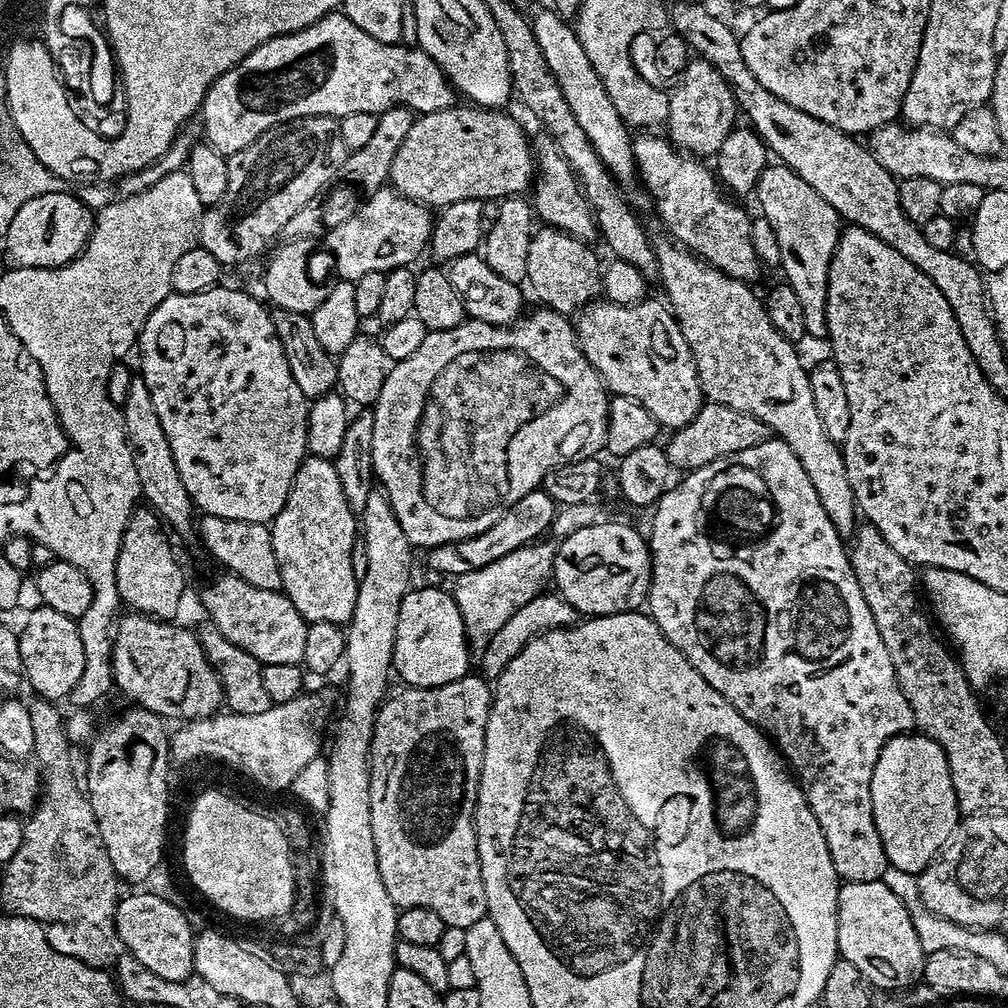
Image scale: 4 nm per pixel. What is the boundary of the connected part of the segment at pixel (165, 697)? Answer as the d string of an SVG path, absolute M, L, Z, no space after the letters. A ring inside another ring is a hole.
M129 611L127 615L121 615L114 625L112 678L115 687L120 687L132 699L129 701L169 721L180 719L180 722L191 722L217 715L224 704L224 688L220 685L218 674L210 666L195 631L191 627L183 628L182 625L176 624L177 622L157 620L155 616L146 616L134 611Z

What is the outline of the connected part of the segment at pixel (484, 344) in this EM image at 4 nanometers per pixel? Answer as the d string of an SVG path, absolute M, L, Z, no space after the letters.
M540 306L537 309L537 312L529 311L516 323L507 326L465 318L461 324L450 330L429 332L426 338L422 338L422 346L418 346L418 350L414 350L410 358L402 358L389 367L382 394L378 394L371 409L374 414L372 474L390 502L398 522L402 525L402 531L406 533L406 538L417 549L427 550L439 544L454 544L458 540L482 534L482 530L494 526L494 522L498 522L498 518L502 518L502 514L513 508L523 496L537 491L551 468L575 460L583 452L596 454L604 448L610 399L604 380L596 373L594 366L590 366L586 354L582 354L573 321L553 308Z

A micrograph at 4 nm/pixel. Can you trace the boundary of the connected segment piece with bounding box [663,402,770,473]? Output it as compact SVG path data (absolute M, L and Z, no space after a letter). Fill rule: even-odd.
M705 402L700 405L698 414L686 422L686 426L675 429L671 433L668 444L663 445L673 469L684 468L685 473L705 468L710 462L721 460L728 454L738 454L738 450L750 450L750 446L758 446L770 438L770 430L758 418L750 414L742 414L742 410L734 410L730 406L722 406Z

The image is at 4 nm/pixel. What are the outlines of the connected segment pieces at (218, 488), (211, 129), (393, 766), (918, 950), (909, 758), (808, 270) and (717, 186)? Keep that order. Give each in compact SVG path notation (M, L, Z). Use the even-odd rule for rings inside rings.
M217 286L198 294L181 292L167 296L150 314L140 332L138 351L140 350L139 375L144 377L150 390L150 399L154 402L154 411L158 413L158 422L162 422L162 434L170 441L170 451L174 453L174 466L182 474L182 486L186 486L188 497L203 515L217 516L238 522L258 522L268 524L282 510L294 482L294 474L304 461L308 451L306 426L308 425L308 405L310 400L302 394L294 377L290 374L290 365L286 362L282 343L275 333L273 313L264 309L248 292L239 292L236 288Z
M343 11L328 12L310 26L297 32L287 32L281 36L262 42L242 62L235 64L226 74L222 74L210 85L200 105L199 119L204 119L203 139L214 151L230 157L238 150L250 146L266 130L287 120L297 120L303 116L330 116L341 118L350 114L372 112L379 114L390 107L404 105L416 114L437 112L453 107L458 93L448 82L447 76L418 46L405 47L404 44L387 44L370 38L366 30L354 26Z
M469 674L437 688L405 687L403 691L380 705L372 735L370 824L374 826L378 870L397 909L429 908L447 927L469 928L488 915L476 837L476 795L494 692L480 674Z
M883 880L844 882L836 903L836 947L843 959L854 962L873 989L906 988L917 983L924 971L926 953L918 942L906 906Z
M923 734L895 736L890 742L886 742L874 766L870 798L874 806L874 822L878 826L889 865L913 874L920 873L940 853L940 847L950 838L962 819L954 794L954 782L950 782L950 766L946 762L946 754L942 754L938 745Z
M780 162L765 168L754 189L754 200L760 203L759 215L770 222L774 238L778 238L780 258L778 268L784 271L783 279L798 294L802 315L806 318L806 333L809 337L827 337L828 275L832 255L840 241L842 221L840 215L813 188L806 186L802 178Z
M660 134L637 135L632 149L639 179L642 184L644 180L645 190L652 195L656 212L668 227L667 235L719 272L752 282L762 269L762 261L754 250L750 216L736 205L739 203L735 199L726 195L713 169L704 165L707 163L677 150L663 135L656 135Z

